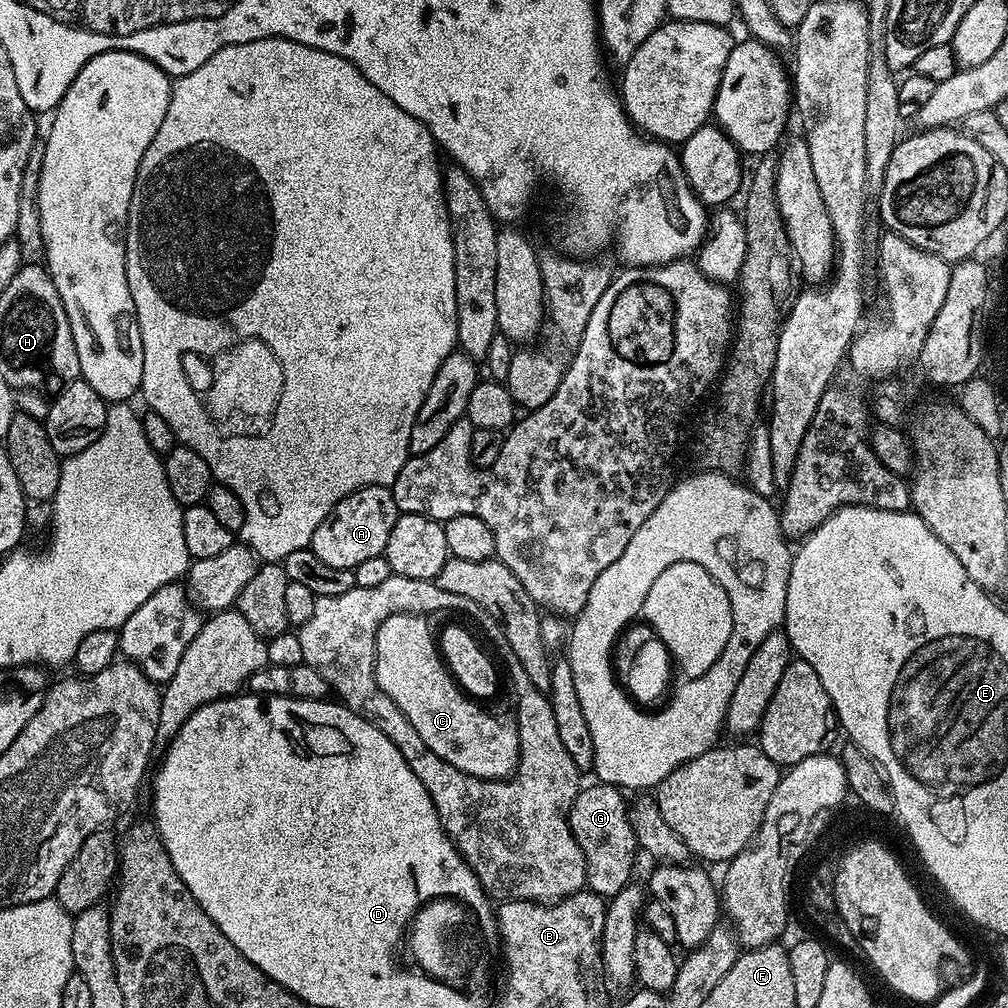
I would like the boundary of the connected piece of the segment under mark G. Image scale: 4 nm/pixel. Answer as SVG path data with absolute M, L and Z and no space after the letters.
M592 782L589 788L588 785L581 787L580 793L577 794L570 806L570 814L568 815L570 830L574 834L578 846L582 846L582 854L586 858L587 887L605 898L611 898L618 894L629 884L634 876L632 875L632 867L636 864L636 856L638 857L638 845L632 829L630 804L627 799L624 801L624 796L625 793L612 784Z

